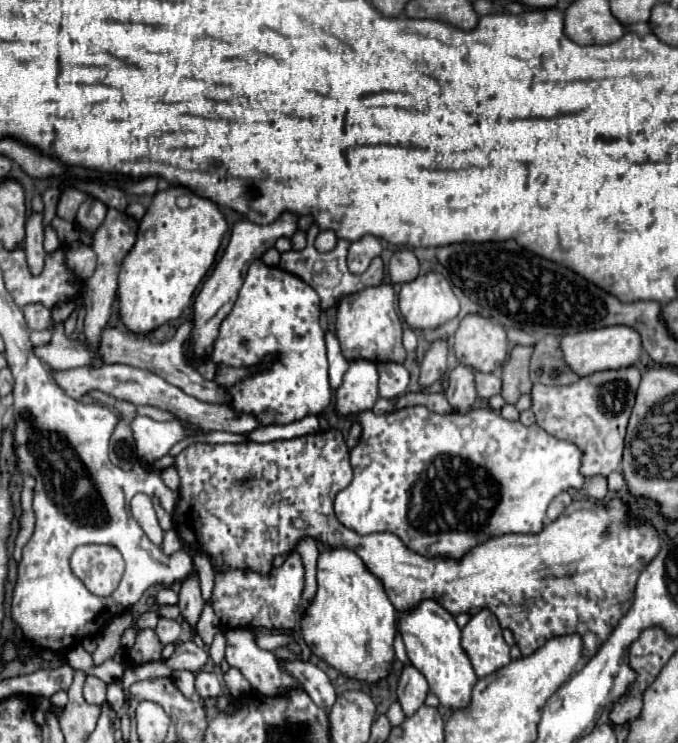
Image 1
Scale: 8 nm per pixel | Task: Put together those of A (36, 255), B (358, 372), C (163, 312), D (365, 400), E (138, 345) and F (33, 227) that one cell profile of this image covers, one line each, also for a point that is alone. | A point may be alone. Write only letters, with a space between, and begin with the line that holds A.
A F
B D
C
E

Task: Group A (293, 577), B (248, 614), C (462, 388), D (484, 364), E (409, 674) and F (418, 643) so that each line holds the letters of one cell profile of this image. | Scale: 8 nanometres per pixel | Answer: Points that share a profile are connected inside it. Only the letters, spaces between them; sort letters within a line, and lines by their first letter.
A B
C
D
E
F

